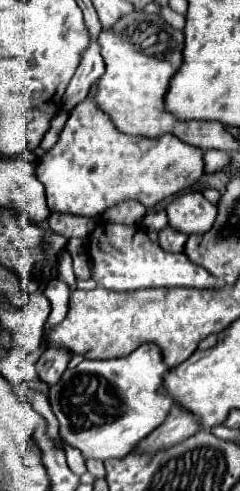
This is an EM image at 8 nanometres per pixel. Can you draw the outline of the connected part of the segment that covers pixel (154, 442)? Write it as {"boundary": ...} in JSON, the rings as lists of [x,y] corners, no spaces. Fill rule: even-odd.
{"boundary":[[[175,405],[169,411],[169,417],[165,419],[165,423],[161,427],[157,427],[147,439],[143,439],[143,443],[137,447],[137,451],[139,453],[161,451],[165,447],[171,447],[171,445],[199,433],[201,429],[203,427],[199,425],[199,421],[195,417],[191,417],[191,411]]]}

